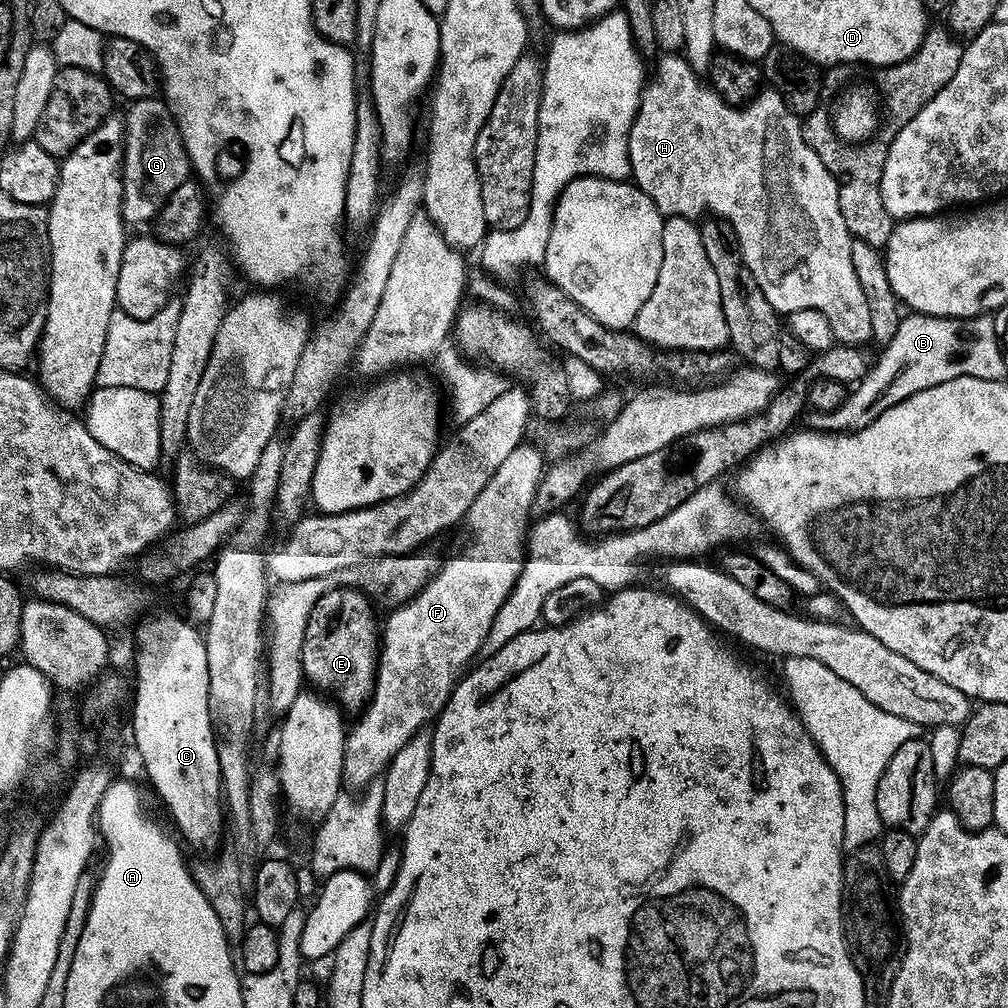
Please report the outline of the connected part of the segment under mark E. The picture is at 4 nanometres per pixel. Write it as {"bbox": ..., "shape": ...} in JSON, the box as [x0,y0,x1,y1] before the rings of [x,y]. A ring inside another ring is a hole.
{"bbox":[302,586,382,714],"shape":[[[341,586],[318,598],[302,638],[305,681],[321,693],[333,692],[335,703],[345,713],[353,714],[359,713],[372,696],[382,639],[367,598],[357,590],[354,586]]]}

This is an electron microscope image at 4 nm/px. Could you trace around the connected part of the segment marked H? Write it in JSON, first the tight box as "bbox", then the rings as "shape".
{"bbox":[628,54,872,346],"shape":[[[664,54],[661,55],[661,60],[656,64],[656,80],[649,79],[645,83],[640,94],[640,105],[636,111],[636,117],[634,122],[630,126],[630,134],[628,135],[628,161],[630,162],[630,176],[634,181],[637,188],[641,188],[642,191],[654,202],[654,206],[660,212],[660,215],[665,218],[671,218],[671,216],[680,215],[680,218],[688,218],[684,216],[700,216],[703,212],[713,212],[713,217],[719,218],[721,221],[729,224],[733,228],[733,232],[737,238],[737,246],[741,250],[741,258],[744,260],[744,265],[750,270],[750,274],[754,274],[754,278],[758,282],[758,286],[762,290],[762,294],[766,294],[766,302],[770,302],[774,305],[779,305],[780,301],[780,276],[784,276],[784,292],[788,295],[789,305],[799,306],[802,308],[813,308],[814,310],[821,311],[829,320],[829,324],[832,327],[832,332],[835,339],[842,344],[851,344],[855,346],[864,346],[872,340],[872,331],[870,330],[870,306],[866,302],[866,294],[862,294],[862,286],[858,283],[857,276],[854,275],[854,261],[850,259],[850,250],[852,249],[853,237],[846,230],[846,221],[842,219],[842,210],[838,206],[838,190],[840,185],[836,177],[830,174],[830,170],[826,170],[826,166],[822,162],[822,158],[818,158],[818,154],[812,149],[811,144],[808,143],[808,137],[805,129],[802,127],[801,117],[795,116],[791,110],[786,106],[786,102],[778,95],[775,90],[761,90],[756,93],[753,100],[749,100],[746,106],[737,106],[734,104],[727,104],[726,101],[709,86],[698,73],[688,65],[687,59],[680,54]]]}

